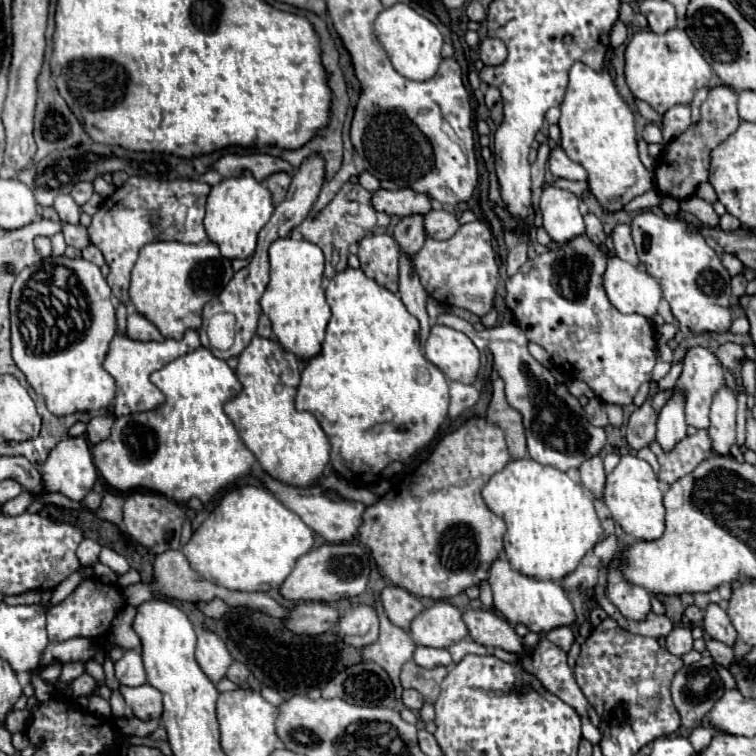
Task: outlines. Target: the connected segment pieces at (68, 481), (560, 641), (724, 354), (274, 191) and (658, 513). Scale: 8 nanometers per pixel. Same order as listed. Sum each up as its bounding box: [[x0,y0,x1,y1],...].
[[41,437,97,501],[545,625,573,651],[715,343,745,391],[265,171,291,205],[603,455,665,541]]

